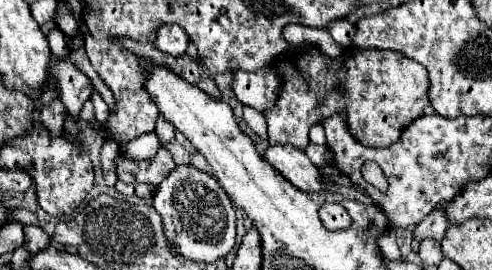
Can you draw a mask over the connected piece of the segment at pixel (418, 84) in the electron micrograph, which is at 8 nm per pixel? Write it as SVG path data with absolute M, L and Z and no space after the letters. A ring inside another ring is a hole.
M311 47L309 51L305 51L301 55L287 51L287 53L279 55L273 63L281 75L281 93L279 93L277 105L265 113L271 145L289 143L303 151L309 143L309 135L307 135L309 127L313 123L321 123L335 111L343 111L343 113L347 113L349 129L363 145L389 147L391 143L395 143L399 139L399 135L407 127L407 123L417 119L419 115L423 115L423 107L429 105L429 99L427 99L429 77L427 77L425 67L401 53L395 53L395 51L371 49L371 51L355 51L353 53L353 51L345 49L345 53L341 57L331 59L331 57L323 55L317 47Z

